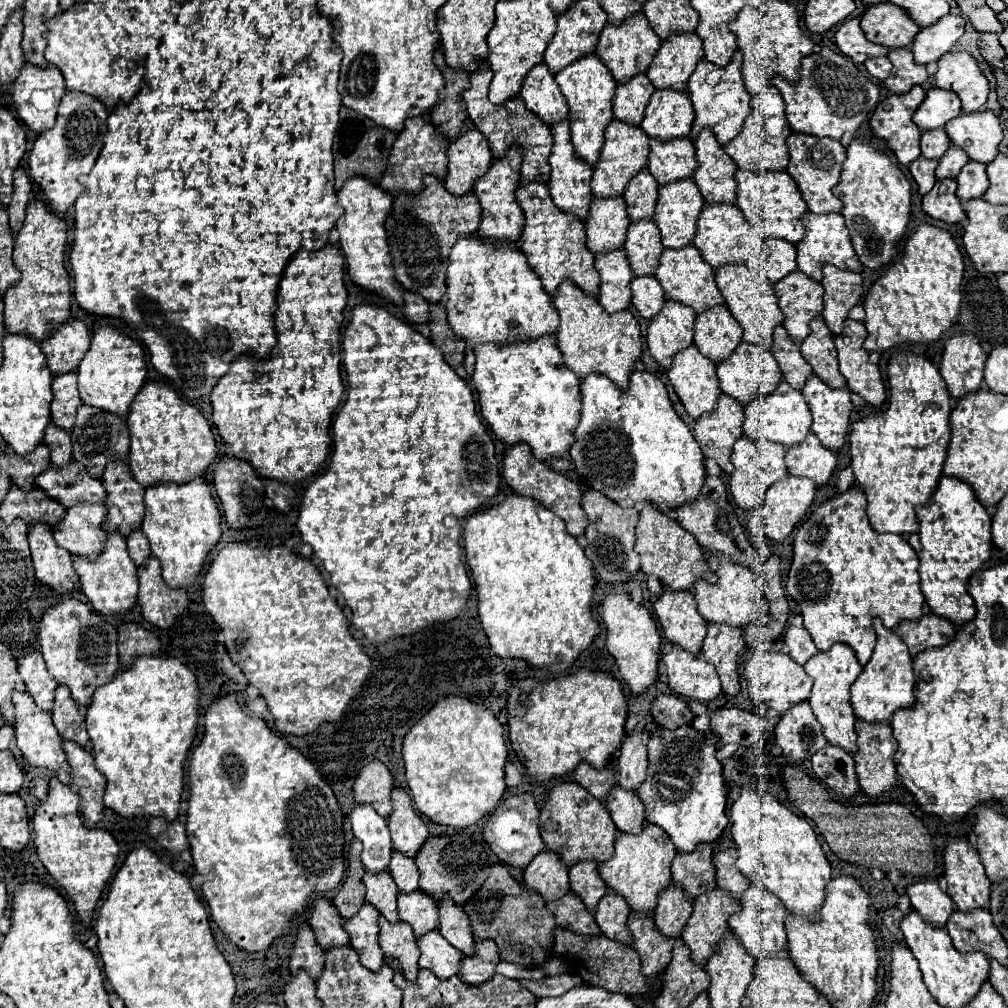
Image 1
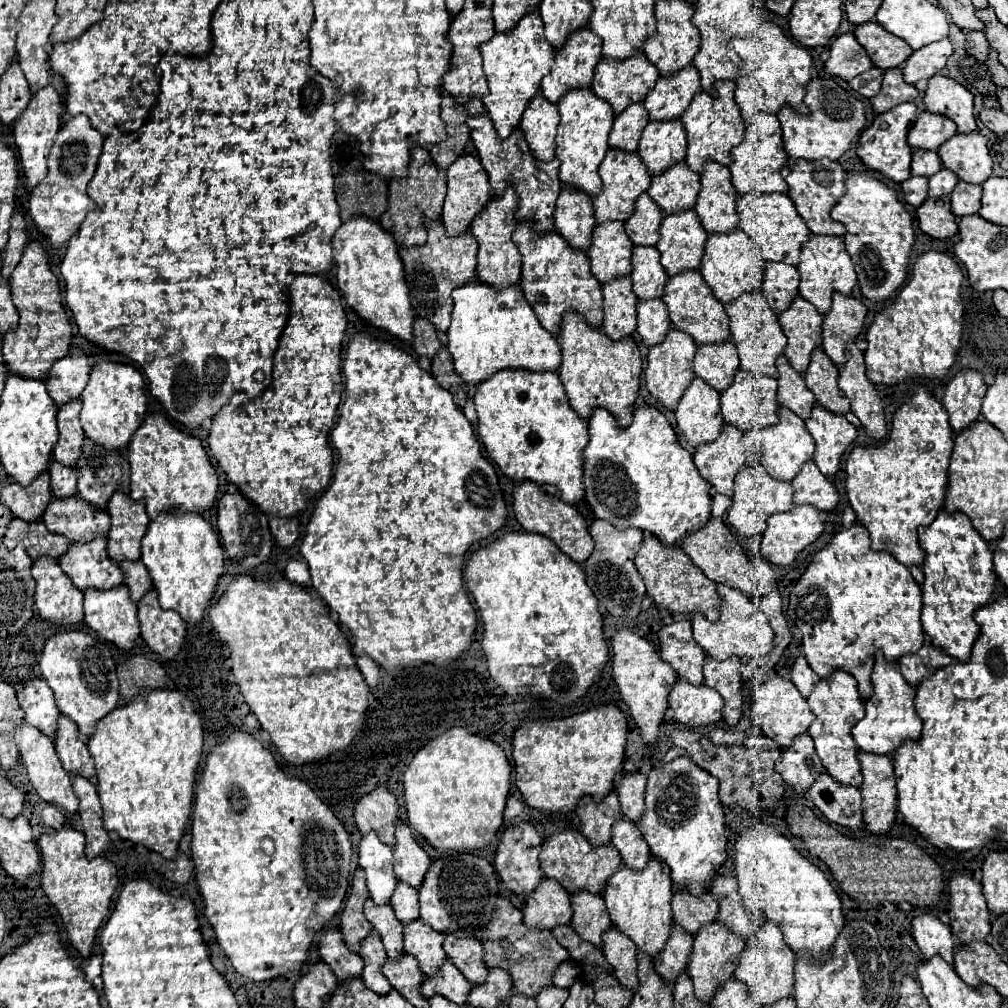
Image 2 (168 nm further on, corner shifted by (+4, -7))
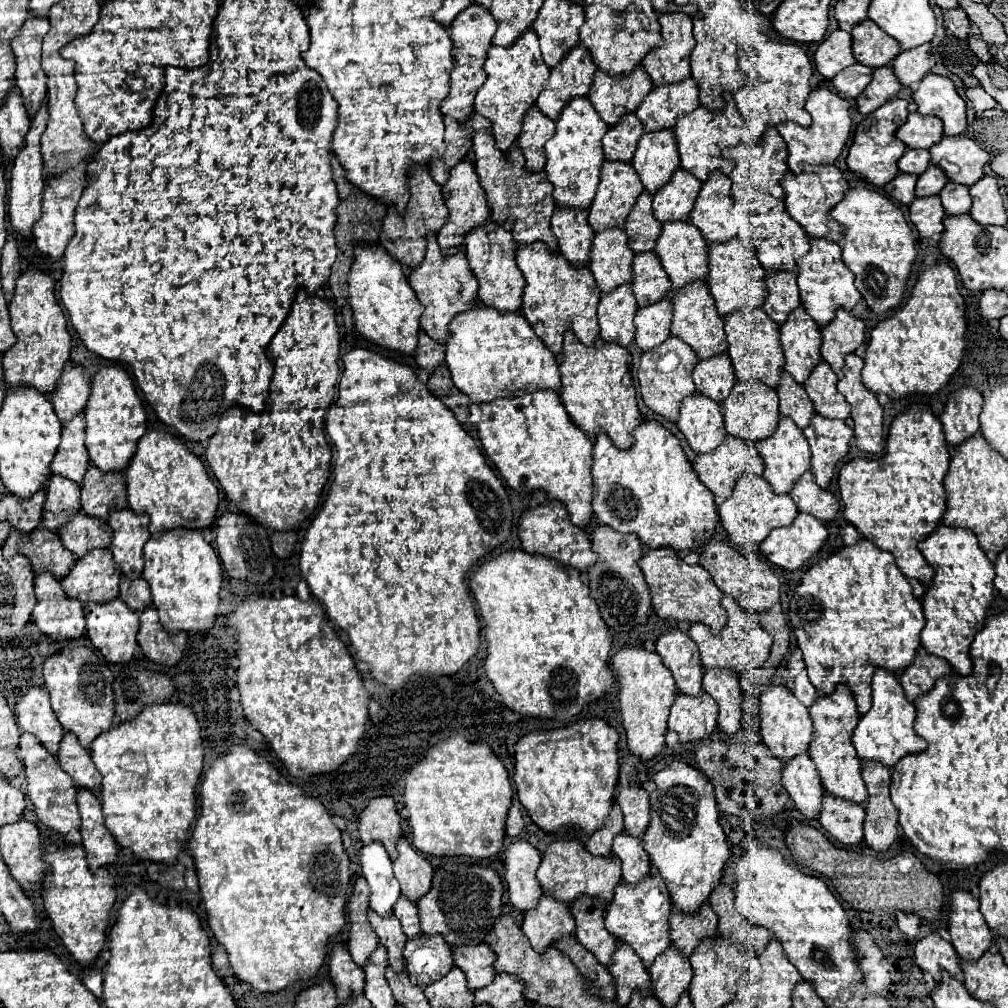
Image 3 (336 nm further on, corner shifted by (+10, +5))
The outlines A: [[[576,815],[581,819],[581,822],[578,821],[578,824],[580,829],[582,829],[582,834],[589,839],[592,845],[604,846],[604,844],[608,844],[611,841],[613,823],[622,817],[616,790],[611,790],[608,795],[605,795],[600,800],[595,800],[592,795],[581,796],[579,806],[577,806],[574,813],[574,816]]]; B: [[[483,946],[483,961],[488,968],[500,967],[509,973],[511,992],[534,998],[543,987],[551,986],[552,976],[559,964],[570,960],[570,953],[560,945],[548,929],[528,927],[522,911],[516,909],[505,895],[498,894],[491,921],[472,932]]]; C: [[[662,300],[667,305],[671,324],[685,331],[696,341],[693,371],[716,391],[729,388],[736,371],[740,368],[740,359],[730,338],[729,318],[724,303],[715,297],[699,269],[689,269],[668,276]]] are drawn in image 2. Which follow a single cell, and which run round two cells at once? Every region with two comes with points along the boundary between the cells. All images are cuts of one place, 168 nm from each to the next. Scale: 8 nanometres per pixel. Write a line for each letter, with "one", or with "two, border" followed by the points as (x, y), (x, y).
A: one
B: one
C: two, border (730, 338), (721, 342), (696, 344)

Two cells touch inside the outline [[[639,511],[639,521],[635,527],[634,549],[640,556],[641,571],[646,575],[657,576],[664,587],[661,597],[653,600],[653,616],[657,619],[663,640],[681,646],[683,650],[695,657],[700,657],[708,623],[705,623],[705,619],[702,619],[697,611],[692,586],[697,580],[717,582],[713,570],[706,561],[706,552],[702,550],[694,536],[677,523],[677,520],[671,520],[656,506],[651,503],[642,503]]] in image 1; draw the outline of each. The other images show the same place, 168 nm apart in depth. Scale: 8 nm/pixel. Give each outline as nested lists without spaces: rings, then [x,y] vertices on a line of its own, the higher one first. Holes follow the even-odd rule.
[[[642,503],[639,511],[639,521],[635,527],[634,549],[640,556],[642,572],[657,576],[663,587],[673,591],[690,591],[697,580],[717,582],[713,570],[706,561],[706,552],[702,550],[694,536],[677,523],[677,520],[671,520],[651,503]]]
[[[664,587],[661,597],[653,600],[653,607],[663,640],[700,657],[708,623],[697,611],[693,590],[673,591]]]

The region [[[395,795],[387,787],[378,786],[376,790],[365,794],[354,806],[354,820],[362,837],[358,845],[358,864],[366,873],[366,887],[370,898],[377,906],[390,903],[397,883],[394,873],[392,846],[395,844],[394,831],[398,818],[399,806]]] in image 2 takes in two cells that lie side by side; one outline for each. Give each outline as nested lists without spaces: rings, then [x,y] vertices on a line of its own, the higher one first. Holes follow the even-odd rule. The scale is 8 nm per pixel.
[[[378,786],[365,794],[354,806],[354,820],[360,833],[375,832],[383,843],[393,846],[400,808],[397,802],[395,795],[385,786]]]
[[[375,832],[362,834],[358,845],[358,864],[366,873],[366,887],[370,898],[377,906],[383,906],[390,903],[394,889],[397,883],[397,877],[394,873],[394,856],[392,846],[383,843]]]

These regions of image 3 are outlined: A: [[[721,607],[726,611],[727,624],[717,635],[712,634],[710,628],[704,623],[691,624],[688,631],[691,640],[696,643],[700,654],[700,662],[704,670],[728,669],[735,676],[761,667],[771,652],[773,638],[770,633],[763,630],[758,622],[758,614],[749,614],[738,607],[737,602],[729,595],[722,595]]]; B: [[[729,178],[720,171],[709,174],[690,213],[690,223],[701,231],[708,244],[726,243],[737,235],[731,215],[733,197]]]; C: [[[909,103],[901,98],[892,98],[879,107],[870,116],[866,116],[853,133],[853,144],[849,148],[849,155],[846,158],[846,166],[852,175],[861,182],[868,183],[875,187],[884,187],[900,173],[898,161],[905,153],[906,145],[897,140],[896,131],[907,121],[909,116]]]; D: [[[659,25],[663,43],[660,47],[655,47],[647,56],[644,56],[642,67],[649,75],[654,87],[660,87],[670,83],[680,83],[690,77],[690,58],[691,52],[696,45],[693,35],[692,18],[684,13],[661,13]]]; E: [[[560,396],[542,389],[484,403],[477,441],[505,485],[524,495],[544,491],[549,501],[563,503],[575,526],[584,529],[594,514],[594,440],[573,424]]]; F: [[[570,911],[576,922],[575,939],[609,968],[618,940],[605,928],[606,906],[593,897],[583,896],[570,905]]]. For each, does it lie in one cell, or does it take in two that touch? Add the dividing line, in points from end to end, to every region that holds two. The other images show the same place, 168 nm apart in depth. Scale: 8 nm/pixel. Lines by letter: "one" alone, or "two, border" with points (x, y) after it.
A: one
B: one
C: one
D: one
E: one
F: one

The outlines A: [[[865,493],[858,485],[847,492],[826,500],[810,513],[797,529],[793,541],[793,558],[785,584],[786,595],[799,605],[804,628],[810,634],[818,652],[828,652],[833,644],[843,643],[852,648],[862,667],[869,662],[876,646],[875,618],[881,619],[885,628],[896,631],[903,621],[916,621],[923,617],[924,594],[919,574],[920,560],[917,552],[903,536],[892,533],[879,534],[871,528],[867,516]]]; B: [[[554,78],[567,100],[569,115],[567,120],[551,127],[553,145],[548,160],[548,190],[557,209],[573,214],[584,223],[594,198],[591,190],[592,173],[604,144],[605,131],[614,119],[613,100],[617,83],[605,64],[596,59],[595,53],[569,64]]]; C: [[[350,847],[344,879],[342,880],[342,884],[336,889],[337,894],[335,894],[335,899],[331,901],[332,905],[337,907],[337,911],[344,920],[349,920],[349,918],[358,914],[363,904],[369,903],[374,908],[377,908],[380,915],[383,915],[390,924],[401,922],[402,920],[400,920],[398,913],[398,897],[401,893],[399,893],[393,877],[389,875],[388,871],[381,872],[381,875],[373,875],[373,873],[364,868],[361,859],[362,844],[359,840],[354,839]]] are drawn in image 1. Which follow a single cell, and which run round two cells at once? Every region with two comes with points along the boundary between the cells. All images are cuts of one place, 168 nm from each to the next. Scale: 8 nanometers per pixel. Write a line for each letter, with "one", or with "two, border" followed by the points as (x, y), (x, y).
A: one
B: two, border (568, 119), (572, 150), (580, 159), (593, 167)
C: two, border (366, 870), (361, 880), (367, 902)

